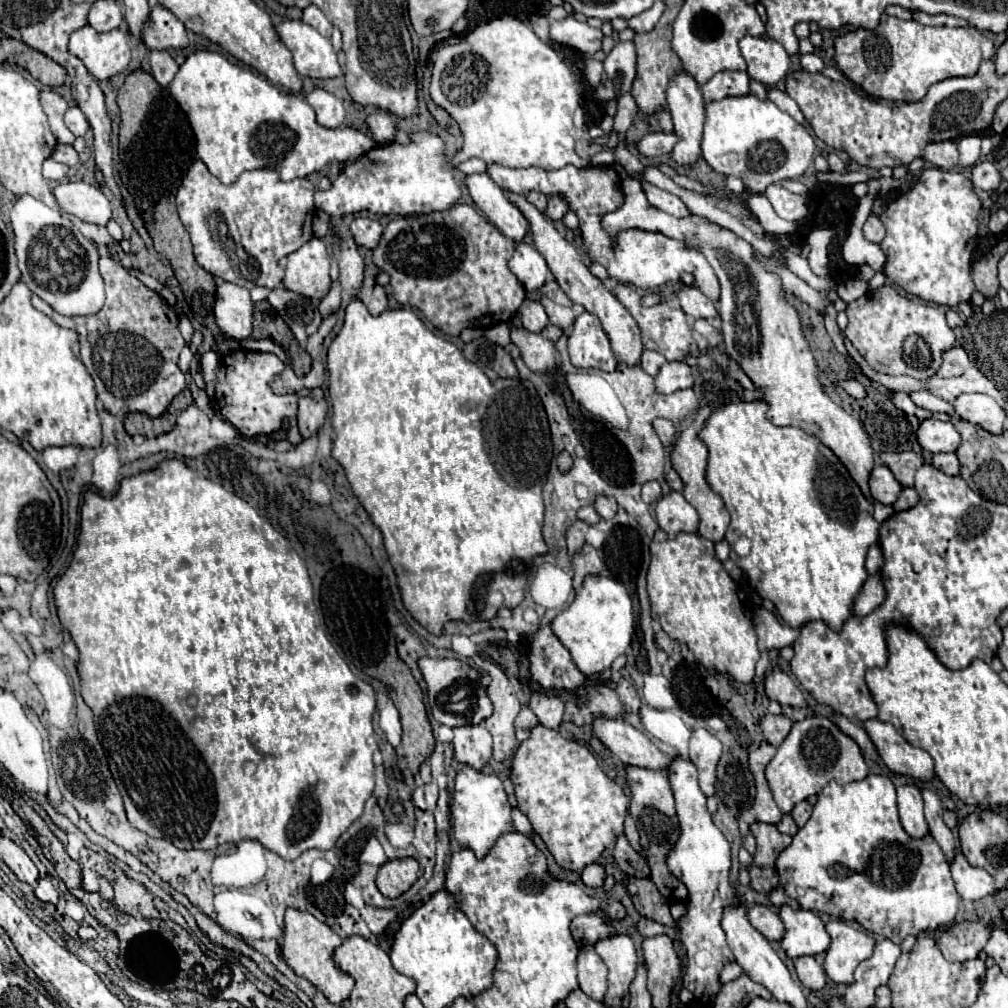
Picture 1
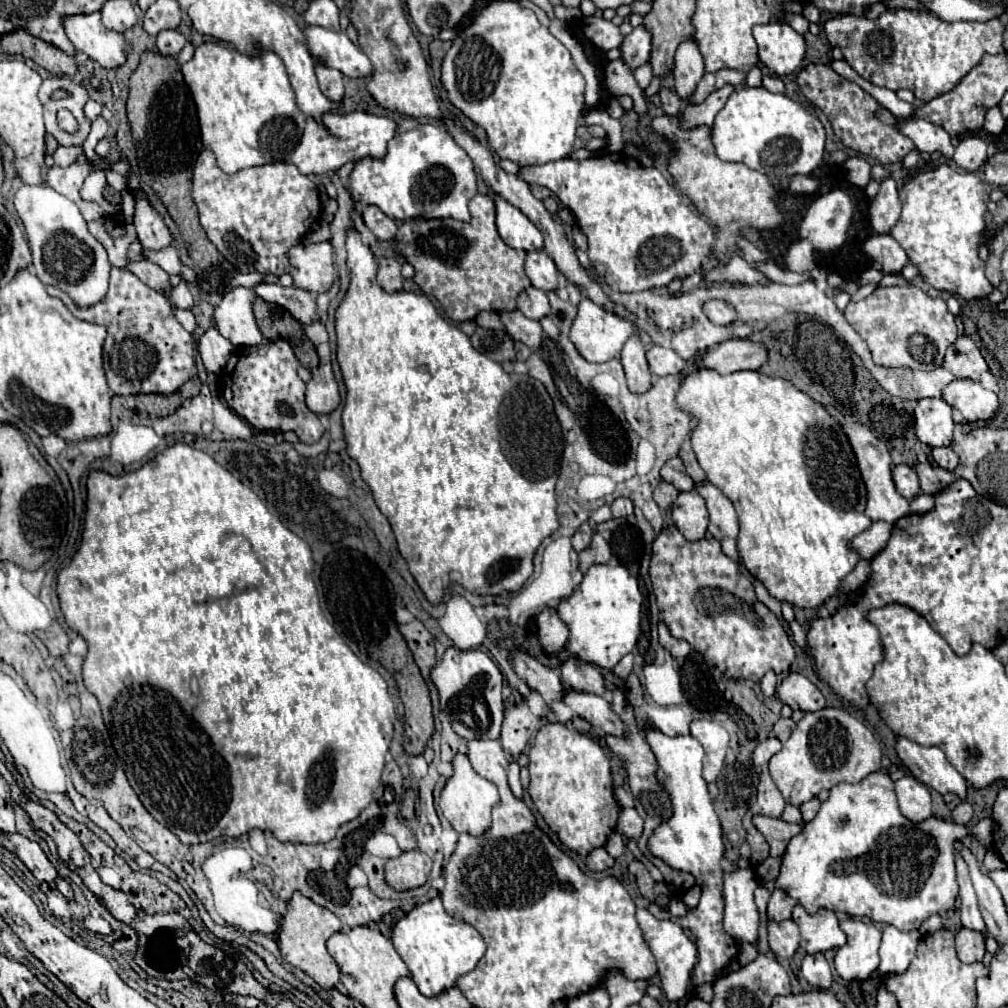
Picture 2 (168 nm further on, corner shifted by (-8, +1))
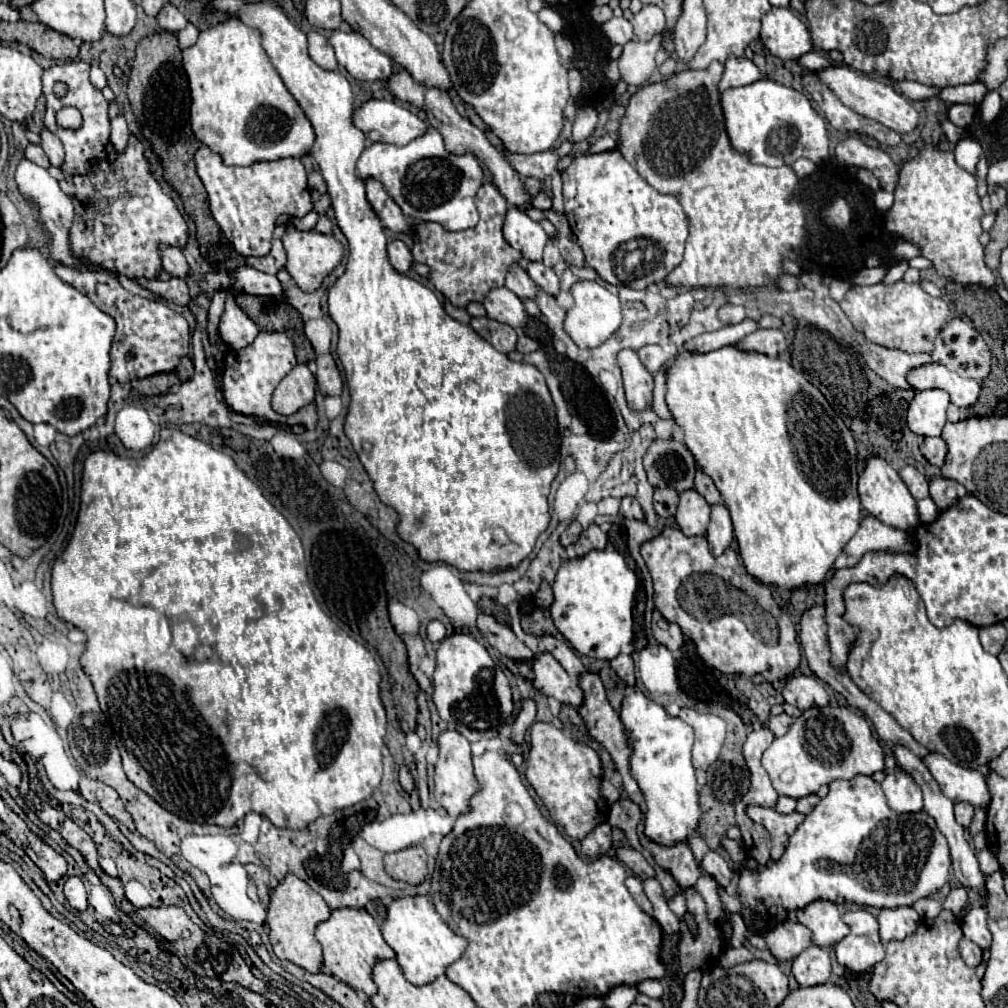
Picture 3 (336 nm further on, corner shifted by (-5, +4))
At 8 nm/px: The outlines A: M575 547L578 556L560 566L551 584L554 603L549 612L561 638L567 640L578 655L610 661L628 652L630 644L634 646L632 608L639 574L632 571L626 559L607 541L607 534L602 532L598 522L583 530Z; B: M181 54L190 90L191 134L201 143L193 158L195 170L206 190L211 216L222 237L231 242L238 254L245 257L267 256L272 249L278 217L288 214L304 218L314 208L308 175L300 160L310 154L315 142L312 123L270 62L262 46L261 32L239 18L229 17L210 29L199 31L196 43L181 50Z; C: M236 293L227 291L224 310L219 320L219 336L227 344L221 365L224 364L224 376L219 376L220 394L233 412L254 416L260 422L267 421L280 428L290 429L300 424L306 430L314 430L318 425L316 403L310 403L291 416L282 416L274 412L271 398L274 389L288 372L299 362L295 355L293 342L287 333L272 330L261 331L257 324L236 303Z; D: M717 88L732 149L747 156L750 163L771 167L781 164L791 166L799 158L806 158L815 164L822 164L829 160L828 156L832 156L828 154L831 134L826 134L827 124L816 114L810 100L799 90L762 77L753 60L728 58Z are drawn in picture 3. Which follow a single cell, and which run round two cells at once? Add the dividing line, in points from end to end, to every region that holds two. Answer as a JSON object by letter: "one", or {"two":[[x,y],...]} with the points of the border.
{"A":{"two":[[607,541],[603,549],[591,549],[577,557]]},"B":{"two":[[201,145],[211,149],[226,165],[250,165],[288,156],[299,159]]},"C":{"two":[[261,331],[249,344],[237,349],[234,347],[228,348]]},"D":{"two":[[762,77],[745,85],[730,87],[721,95]]}}

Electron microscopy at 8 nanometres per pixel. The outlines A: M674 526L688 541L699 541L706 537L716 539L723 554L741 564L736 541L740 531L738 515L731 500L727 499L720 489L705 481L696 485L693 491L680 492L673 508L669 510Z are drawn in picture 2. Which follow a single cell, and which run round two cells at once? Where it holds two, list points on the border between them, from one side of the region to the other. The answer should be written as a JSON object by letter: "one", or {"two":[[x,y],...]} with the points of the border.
{"A":{"two":[[696,489],[696,492],[705,502],[708,515],[708,535]]}}

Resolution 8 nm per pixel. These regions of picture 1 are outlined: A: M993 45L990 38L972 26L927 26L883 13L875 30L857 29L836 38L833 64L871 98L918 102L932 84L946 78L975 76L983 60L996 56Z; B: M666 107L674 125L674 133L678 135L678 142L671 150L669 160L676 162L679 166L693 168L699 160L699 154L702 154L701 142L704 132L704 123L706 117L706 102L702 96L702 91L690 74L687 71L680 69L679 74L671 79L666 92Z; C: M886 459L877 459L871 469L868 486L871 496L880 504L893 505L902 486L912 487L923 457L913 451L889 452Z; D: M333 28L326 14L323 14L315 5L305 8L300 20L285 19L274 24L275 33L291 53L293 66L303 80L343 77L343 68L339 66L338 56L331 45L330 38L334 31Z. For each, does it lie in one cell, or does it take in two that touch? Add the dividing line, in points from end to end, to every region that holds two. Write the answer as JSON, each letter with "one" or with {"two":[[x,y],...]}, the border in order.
{"A":"one","B":"one","C":{"two":[[881,460],[892,473],[902,485]]},"D":{"two":[[300,20],[315,28],[329,38]]}}

